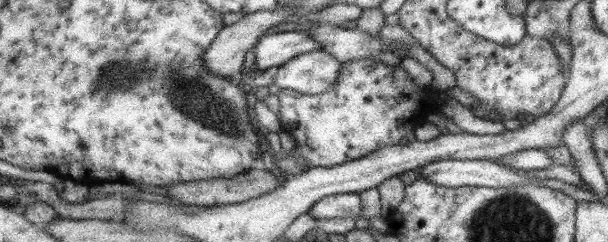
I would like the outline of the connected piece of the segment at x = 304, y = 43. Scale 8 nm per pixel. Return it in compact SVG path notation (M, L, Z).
M307 31L264 33L255 44L255 64L260 70L271 66L279 67L299 54L321 48L323 45L319 45Z

